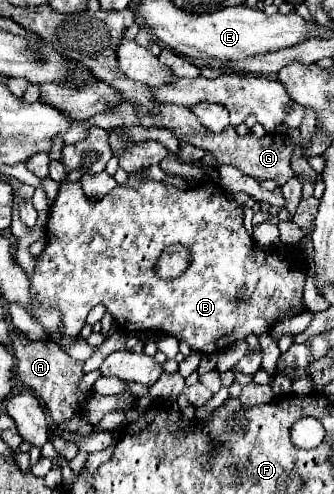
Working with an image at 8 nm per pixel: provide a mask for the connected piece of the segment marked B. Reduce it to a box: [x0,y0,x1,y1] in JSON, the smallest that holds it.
[29,170,305,354]

